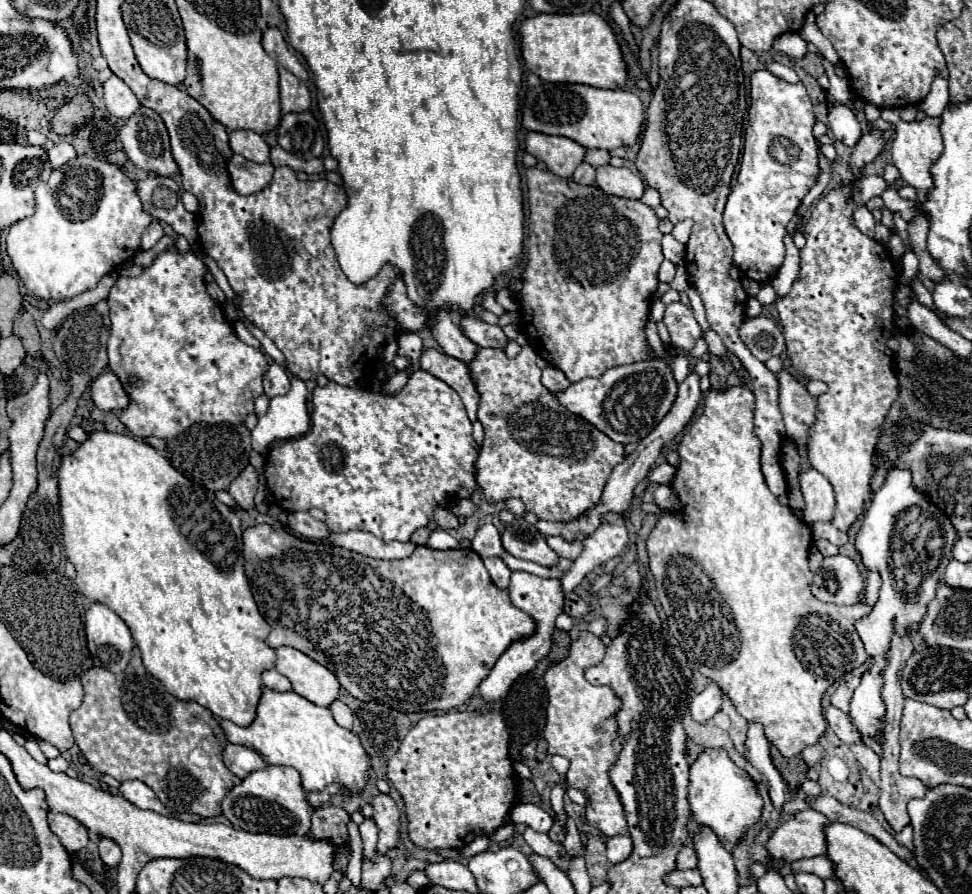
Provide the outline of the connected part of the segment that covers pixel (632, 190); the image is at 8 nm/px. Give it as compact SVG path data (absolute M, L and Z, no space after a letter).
M597 167L597 187L607 191L607 195L619 195L625 199L641 199L645 191L645 183L639 175L629 171L627 167Z

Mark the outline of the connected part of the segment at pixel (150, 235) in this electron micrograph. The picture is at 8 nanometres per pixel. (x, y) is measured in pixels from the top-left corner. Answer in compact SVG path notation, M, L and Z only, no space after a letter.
M153 219L151 221L151 225L143 231L143 237L141 237L141 249L151 249L159 239L163 237L163 227L161 227L161 223L157 221L157 219Z

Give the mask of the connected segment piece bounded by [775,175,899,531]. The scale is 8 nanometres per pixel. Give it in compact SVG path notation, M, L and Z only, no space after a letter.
M881 175L861 177L859 183L855 183L855 191L851 191L851 183L843 183L815 203L803 231L807 245L801 249L799 279L793 283L791 291L785 297L779 297L775 301L783 325L783 337L787 341L787 359L791 361L793 369L799 377L805 377L807 381L819 379L829 387L829 391L817 397L815 423L809 427L807 433L807 457L811 465L819 473L823 473L835 489L837 509L831 523L839 531L847 531L853 521L863 513L863 505L869 499L873 453L881 423L893 401L899 397L899 381L893 369L895 355L885 343L895 331L893 304L898 273L893 261L889 259L887 249L875 239L863 235L853 221L855 207L865 205L875 195L881 195L885 185L887 183Z

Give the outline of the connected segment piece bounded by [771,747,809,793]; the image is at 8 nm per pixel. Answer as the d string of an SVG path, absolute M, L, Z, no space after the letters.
M771 747L771 759L777 767L777 771L783 775L783 779L789 783L791 793L795 793L795 789L805 781L805 773L807 773L807 763L801 757L783 757L779 753L777 747Z

